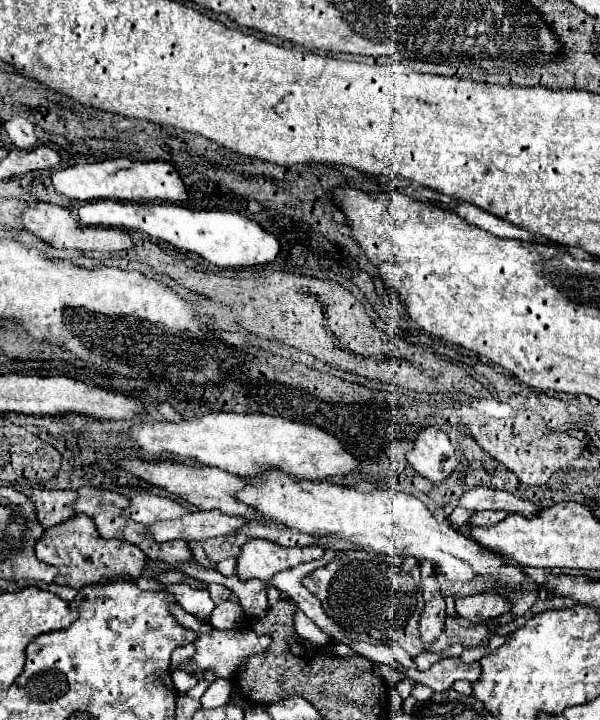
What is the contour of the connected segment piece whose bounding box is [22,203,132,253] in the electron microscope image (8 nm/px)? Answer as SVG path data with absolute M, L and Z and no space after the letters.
M38 203L36 207L30 207L22 213L22 227L36 237L44 239L56 249L76 249L76 251L104 251L104 253L116 253L132 247L132 239L128 233L118 229L100 229L100 227L82 227L76 223L76 219L70 215L68 209L62 209L58 205L50 203Z

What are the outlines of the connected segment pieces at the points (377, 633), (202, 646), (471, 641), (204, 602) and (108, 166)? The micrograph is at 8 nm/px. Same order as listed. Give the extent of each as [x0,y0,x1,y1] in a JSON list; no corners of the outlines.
[[303,551,422,657],[188,627,270,679],[434,617,490,651],[164,583,214,621],[52,159,186,203]]

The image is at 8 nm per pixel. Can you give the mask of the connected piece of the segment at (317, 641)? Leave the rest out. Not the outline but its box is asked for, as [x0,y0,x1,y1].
[294,609,331,647]

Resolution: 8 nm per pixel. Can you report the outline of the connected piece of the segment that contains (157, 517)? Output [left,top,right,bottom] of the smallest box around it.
[122,493,188,525]

